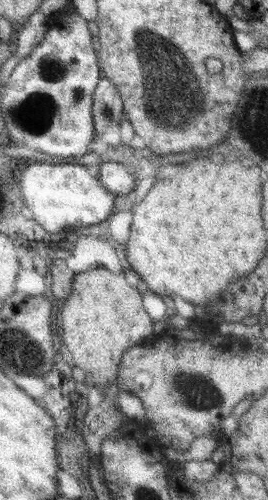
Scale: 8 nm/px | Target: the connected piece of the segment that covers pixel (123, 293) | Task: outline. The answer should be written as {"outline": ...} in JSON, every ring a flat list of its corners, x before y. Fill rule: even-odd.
{"outline":[[92,268,81,273,75,273,72,281,72,290,69,297,61,302,58,317,63,331,63,343,67,345,69,357,73,365,85,372,85,383,95,386,103,392,104,387,116,379,118,367,123,352,131,346,139,345,150,338,153,322,142,306,142,297,139,290,130,286,123,273,114,274,104,268]]}

